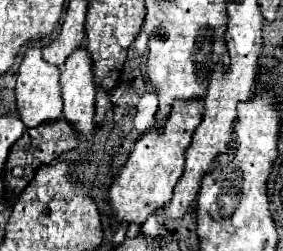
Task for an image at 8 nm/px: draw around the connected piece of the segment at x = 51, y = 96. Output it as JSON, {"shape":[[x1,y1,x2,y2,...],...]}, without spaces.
{"shape":[[30,47,24,55,24,61,18,71,18,83,16,83,16,111,26,123,26,127,36,127,42,123,58,121,62,115,62,95,60,95,60,71,56,65,50,65,42,59,40,49]]}

